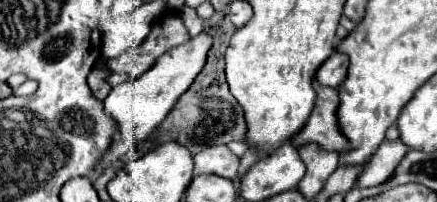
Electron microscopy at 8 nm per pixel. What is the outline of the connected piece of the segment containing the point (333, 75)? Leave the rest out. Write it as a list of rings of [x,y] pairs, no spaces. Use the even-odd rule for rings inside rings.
[[[333,53],[325,65],[319,67],[317,71],[317,81],[325,87],[331,87],[331,89],[339,89],[341,83],[345,81],[347,77],[347,67],[349,67],[349,57],[343,55],[343,53]]]

